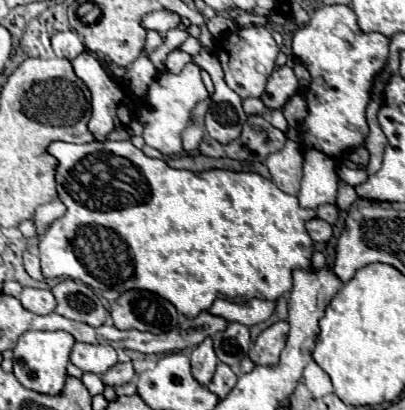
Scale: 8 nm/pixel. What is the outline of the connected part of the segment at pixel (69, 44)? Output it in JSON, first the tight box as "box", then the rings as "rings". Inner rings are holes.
{"box":[51,30,85,60],"rings":[[[71,30],[57,32],[51,38],[51,48],[53,48],[53,52],[55,52],[57,58],[67,58],[67,60],[73,60],[77,54],[81,54],[85,50],[85,46],[77,38],[77,34],[71,32]]]}

